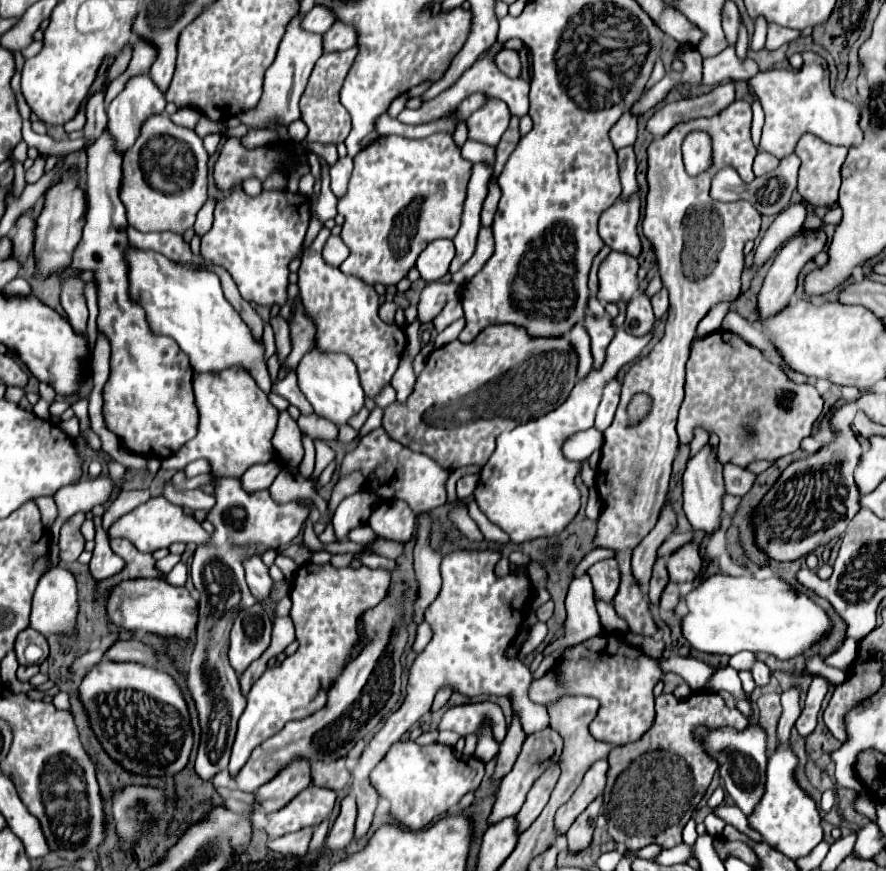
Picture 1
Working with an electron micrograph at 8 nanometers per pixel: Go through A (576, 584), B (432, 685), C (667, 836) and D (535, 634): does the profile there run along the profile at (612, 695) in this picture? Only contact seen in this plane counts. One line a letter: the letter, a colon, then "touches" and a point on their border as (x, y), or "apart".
A: touches (584, 640)
B: touches (532, 699)
C: touches (645, 731)
D: apart

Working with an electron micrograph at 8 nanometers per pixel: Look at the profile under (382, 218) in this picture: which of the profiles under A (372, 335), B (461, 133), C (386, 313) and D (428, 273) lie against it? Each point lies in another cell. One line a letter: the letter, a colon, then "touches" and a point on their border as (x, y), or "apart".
A: touches (354, 278)
B: touches (455, 141)
C: apart
D: touches (428, 244)

